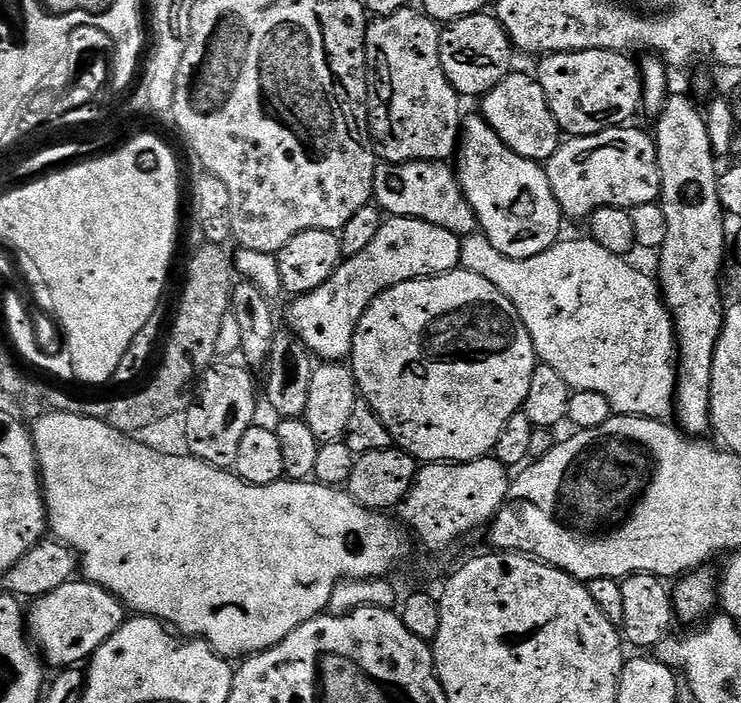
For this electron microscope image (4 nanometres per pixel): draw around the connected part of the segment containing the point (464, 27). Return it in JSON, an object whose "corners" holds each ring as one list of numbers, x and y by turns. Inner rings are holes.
{"corners":[[487,11,475,12,472,16,463,16,460,20,451,21,443,29,440,38,440,57,442,70,461,97,476,96,483,98,498,82,511,76,514,71,517,49,506,30,500,25,495,15]]}

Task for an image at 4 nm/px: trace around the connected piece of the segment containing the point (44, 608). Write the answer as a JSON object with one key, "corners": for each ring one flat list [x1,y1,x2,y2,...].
{"corners":[[83,578,70,579,58,590,35,597,31,604,26,612,26,631,41,657,56,670,91,660,98,646,122,627,126,619,126,609,117,596]]}

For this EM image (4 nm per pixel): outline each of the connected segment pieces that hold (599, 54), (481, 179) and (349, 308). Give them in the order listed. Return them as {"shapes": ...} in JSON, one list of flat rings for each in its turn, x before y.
{"shapes":[[[595,48,581,52,553,52,541,59,544,61,540,64,538,79,561,133,569,137,598,134,602,130,627,125,631,121,628,119,636,111,638,113,641,111,644,95,642,94,640,70,637,61,635,59,632,61,630,57,631,55,622,52]],[[476,114,463,121,454,157,454,171,460,180,460,189,474,210,479,231,492,243,494,250,498,250,498,254,506,254,510,258,534,258,534,254,542,254,542,250,561,239,562,213,554,198,554,190,550,190,548,175,543,167,537,161,522,158,510,150,510,146,502,142,502,138,488,125,483,115]],[[394,216,385,219,384,225,374,234,370,246,358,254,341,259,333,274,318,290,307,292,304,296,295,297,288,308,288,324,291,335,297,336,313,357,324,362,344,362,352,355,352,343,358,322,362,314,387,288,398,286,411,280,425,280,427,276,441,276,447,272,455,272,460,268,461,237,450,230,442,230,442,226,434,226,425,220,411,220,405,216]]]}

